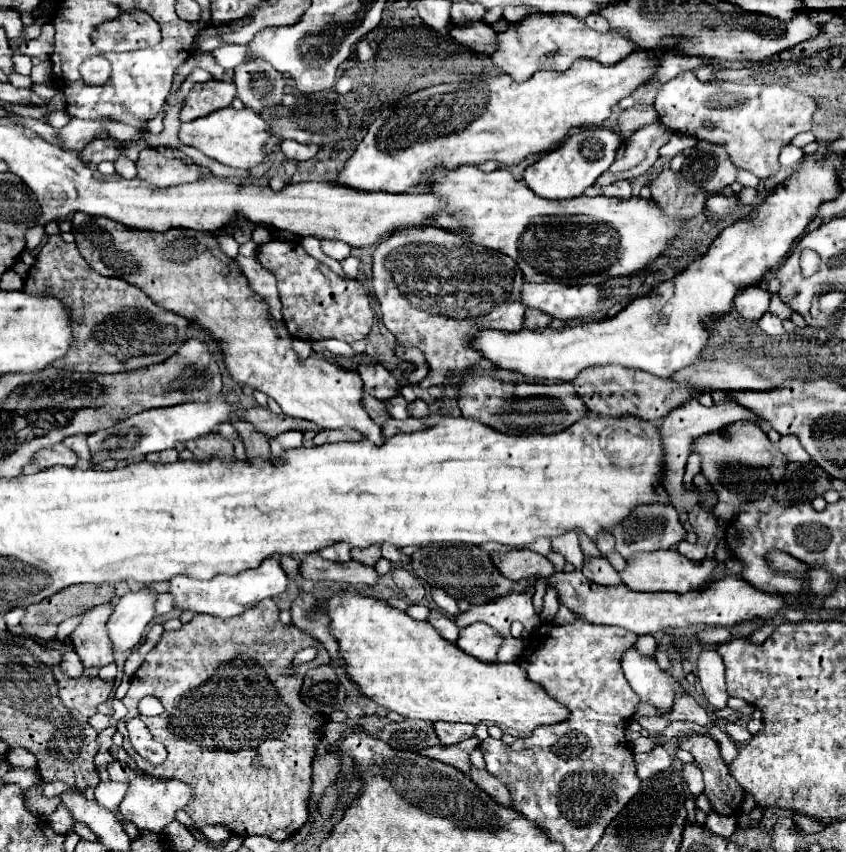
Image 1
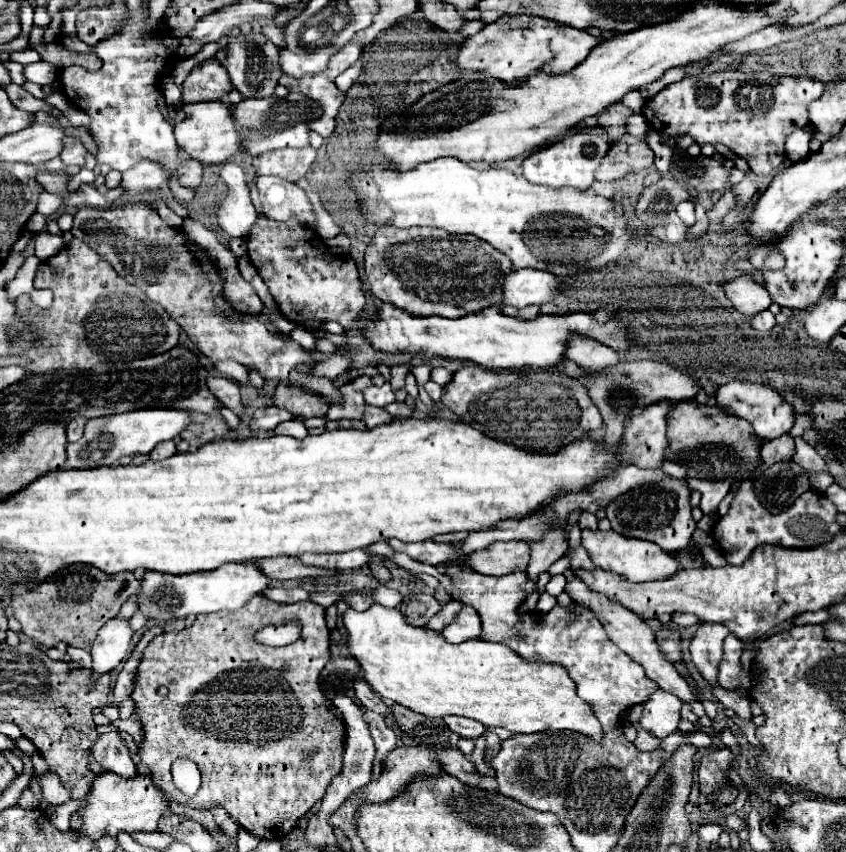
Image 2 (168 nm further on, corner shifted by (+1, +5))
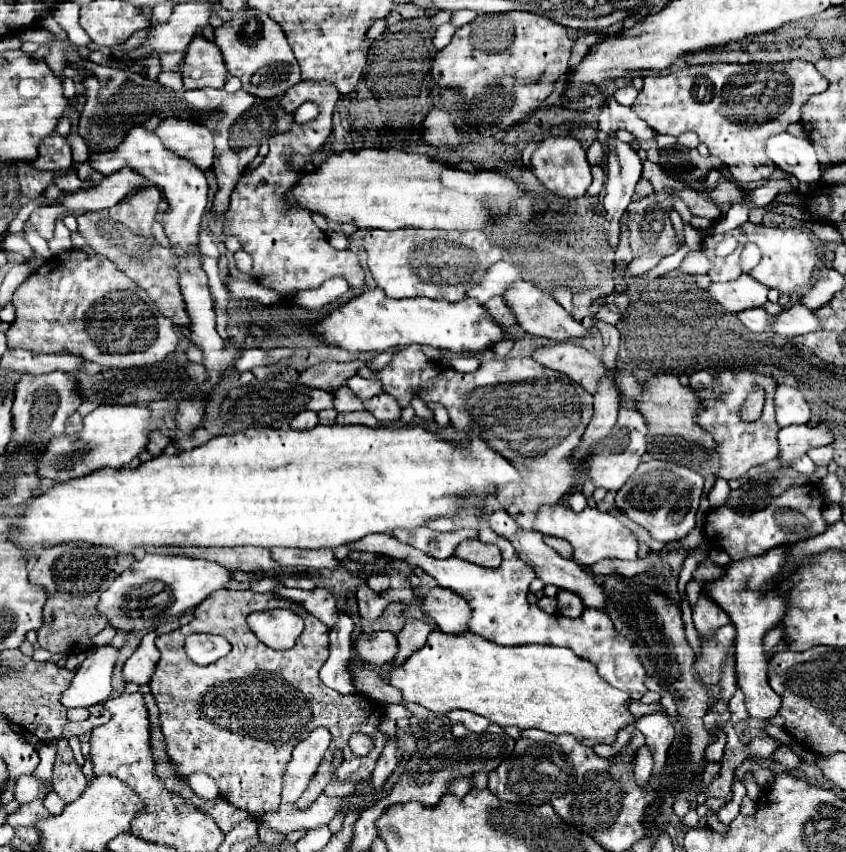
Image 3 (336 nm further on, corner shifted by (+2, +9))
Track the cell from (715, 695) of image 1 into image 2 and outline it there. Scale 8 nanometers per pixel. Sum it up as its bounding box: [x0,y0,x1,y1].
[690,623,728,685]

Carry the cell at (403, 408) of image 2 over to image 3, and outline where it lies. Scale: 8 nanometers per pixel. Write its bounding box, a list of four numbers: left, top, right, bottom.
[365,393,401,423]

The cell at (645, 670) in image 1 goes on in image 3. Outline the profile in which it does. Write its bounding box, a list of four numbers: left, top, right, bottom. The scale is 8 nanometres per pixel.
[635,711,675,775]

